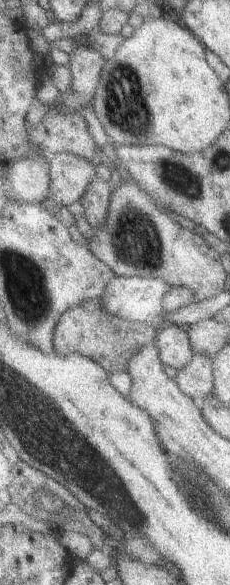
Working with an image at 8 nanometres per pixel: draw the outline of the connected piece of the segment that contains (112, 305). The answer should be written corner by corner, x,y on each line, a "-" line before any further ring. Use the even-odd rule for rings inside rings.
114,276
101,296
106,313
153,326
166,312
163,300
171,285
142,276

